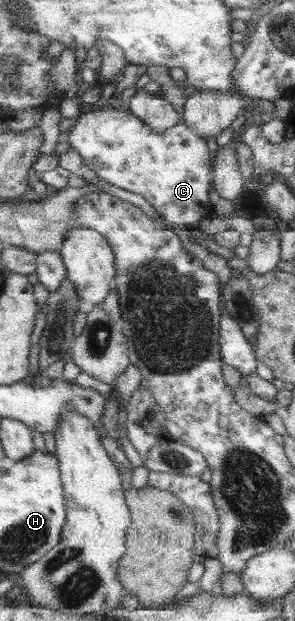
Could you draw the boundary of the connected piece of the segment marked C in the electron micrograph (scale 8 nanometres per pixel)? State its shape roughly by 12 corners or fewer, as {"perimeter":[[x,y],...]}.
{"perimeter":[[83,109],[70,147],[181,229],[213,219],[214,159],[185,122]]}

